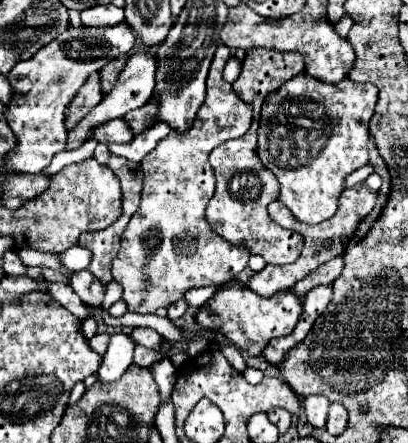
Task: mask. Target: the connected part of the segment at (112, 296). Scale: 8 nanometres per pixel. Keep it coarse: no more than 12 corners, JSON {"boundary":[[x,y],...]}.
{"boundary":[[115,280],[105,286],[101,308],[109,310],[111,304],[121,300],[121,288]]}

